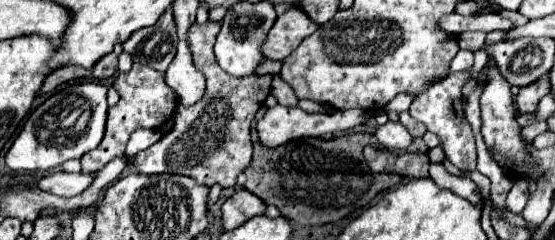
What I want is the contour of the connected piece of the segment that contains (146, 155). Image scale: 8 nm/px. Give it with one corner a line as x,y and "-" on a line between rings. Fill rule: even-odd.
206,21
204,25
194,23
188,29
188,45
192,51
194,65
206,75
206,93
192,107
178,105
174,119
174,129
152,147
136,153
132,165
144,173
178,173
188,175
196,183
212,187
220,185
222,189
232,187
236,177
248,167
252,159
252,141
250,141
250,123
270,93
272,77
232,77
222,67
218,67
214,57
214,39
220,31
220,23

